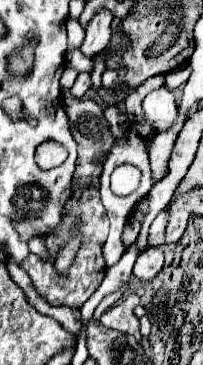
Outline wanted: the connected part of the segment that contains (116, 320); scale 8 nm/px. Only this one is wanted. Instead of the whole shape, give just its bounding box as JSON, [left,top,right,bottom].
[101,294,143,342]

